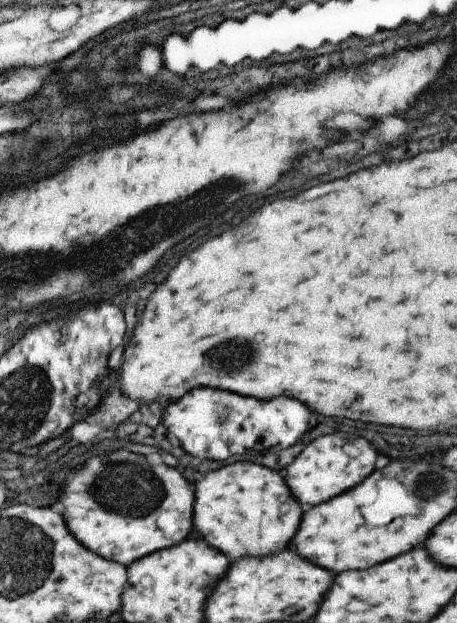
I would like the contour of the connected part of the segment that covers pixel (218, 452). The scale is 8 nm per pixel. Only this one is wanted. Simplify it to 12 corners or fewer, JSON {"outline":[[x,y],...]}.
{"outline":[[192,389],[161,423],[198,459],[286,449],[308,431],[296,399]]}

